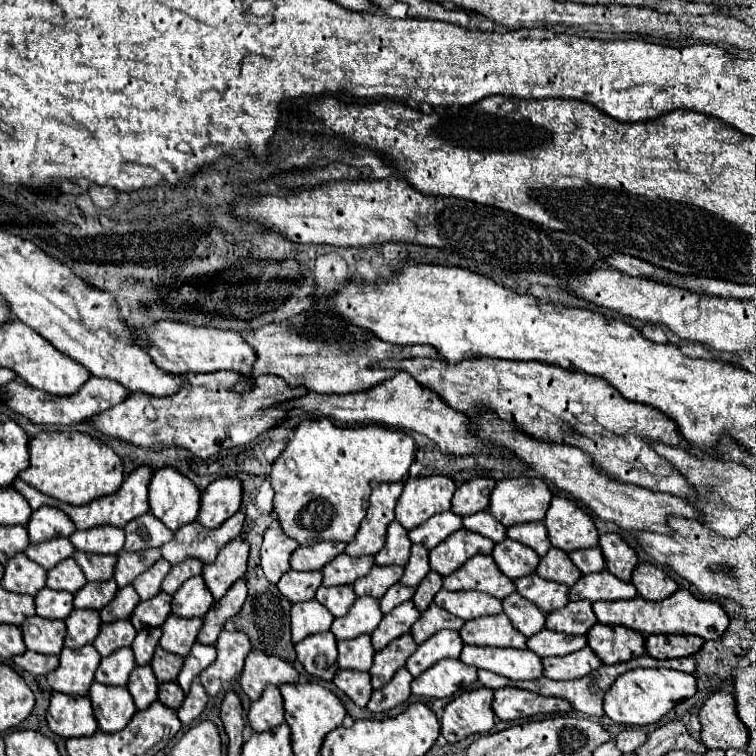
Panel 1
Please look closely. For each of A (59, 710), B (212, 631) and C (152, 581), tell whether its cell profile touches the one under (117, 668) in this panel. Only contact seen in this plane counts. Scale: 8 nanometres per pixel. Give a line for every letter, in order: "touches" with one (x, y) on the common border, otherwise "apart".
A: apart
B: apart
C: apart

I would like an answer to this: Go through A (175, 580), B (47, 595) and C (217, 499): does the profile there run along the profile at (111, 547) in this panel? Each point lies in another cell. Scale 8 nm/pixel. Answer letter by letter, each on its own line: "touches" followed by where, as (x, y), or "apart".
A: apart
B: apart
C: apart

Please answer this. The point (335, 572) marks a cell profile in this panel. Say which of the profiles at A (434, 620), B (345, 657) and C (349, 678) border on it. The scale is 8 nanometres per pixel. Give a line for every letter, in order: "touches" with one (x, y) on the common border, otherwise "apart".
A: apart
B: apart
C: apart

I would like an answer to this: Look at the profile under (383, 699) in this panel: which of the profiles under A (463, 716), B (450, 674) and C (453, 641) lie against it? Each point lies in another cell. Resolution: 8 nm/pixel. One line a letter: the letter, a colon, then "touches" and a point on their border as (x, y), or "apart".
A: apart
B: touches (410, 686)
C: touches (409, 671)

